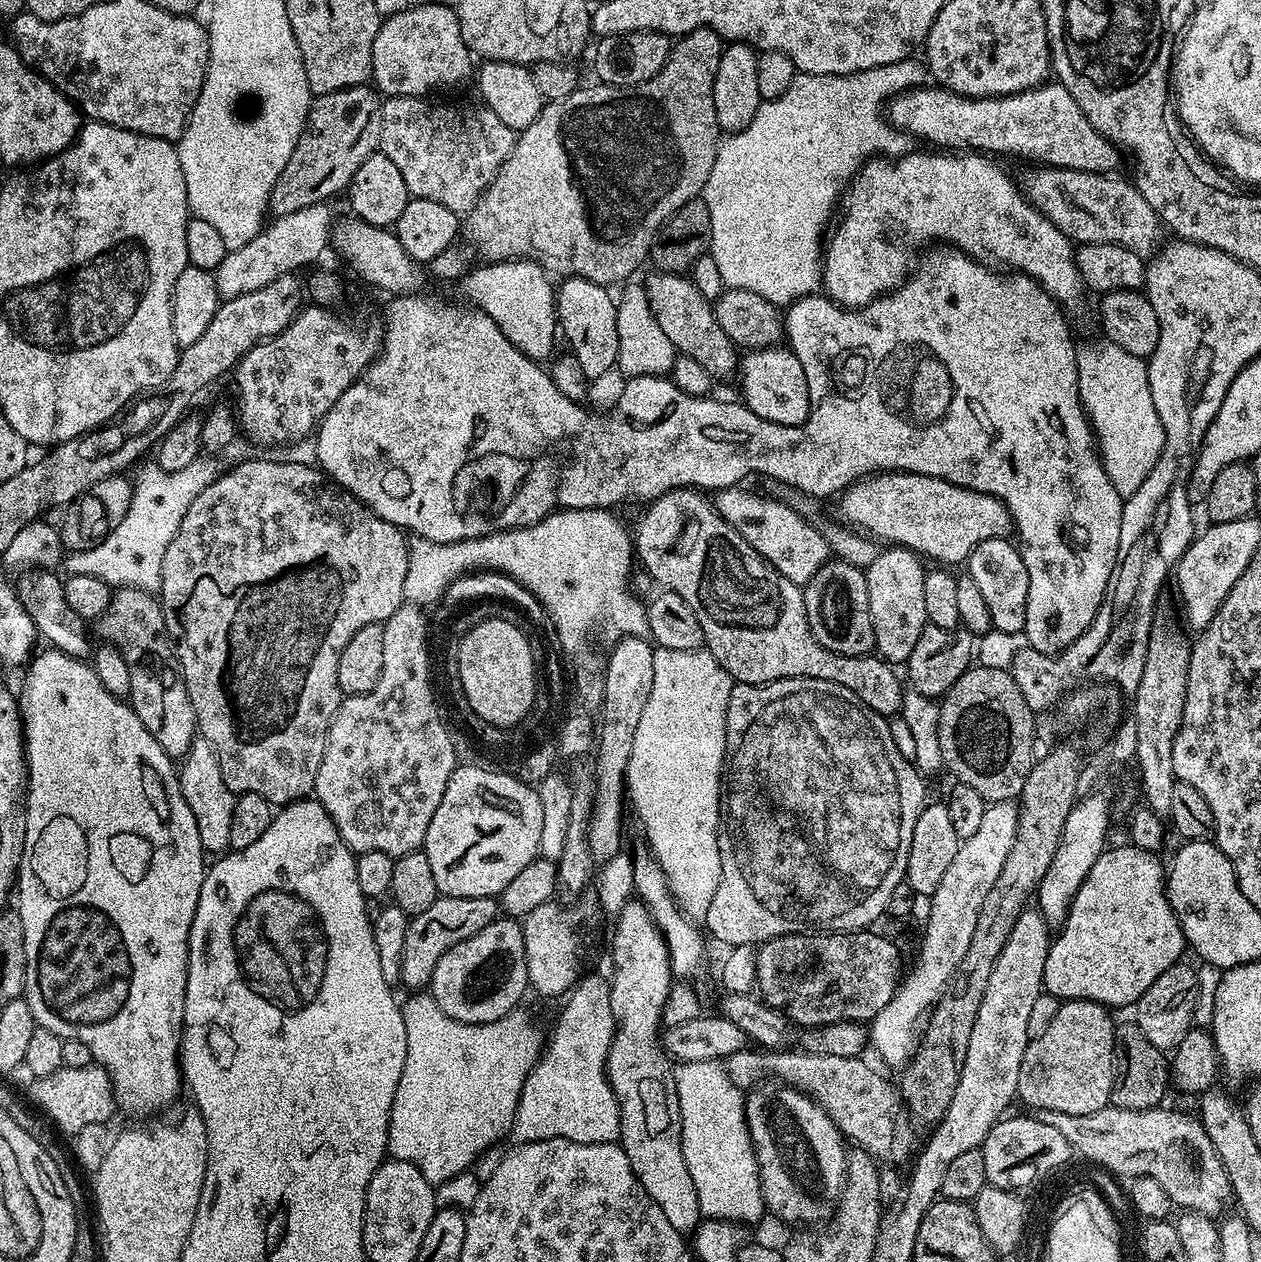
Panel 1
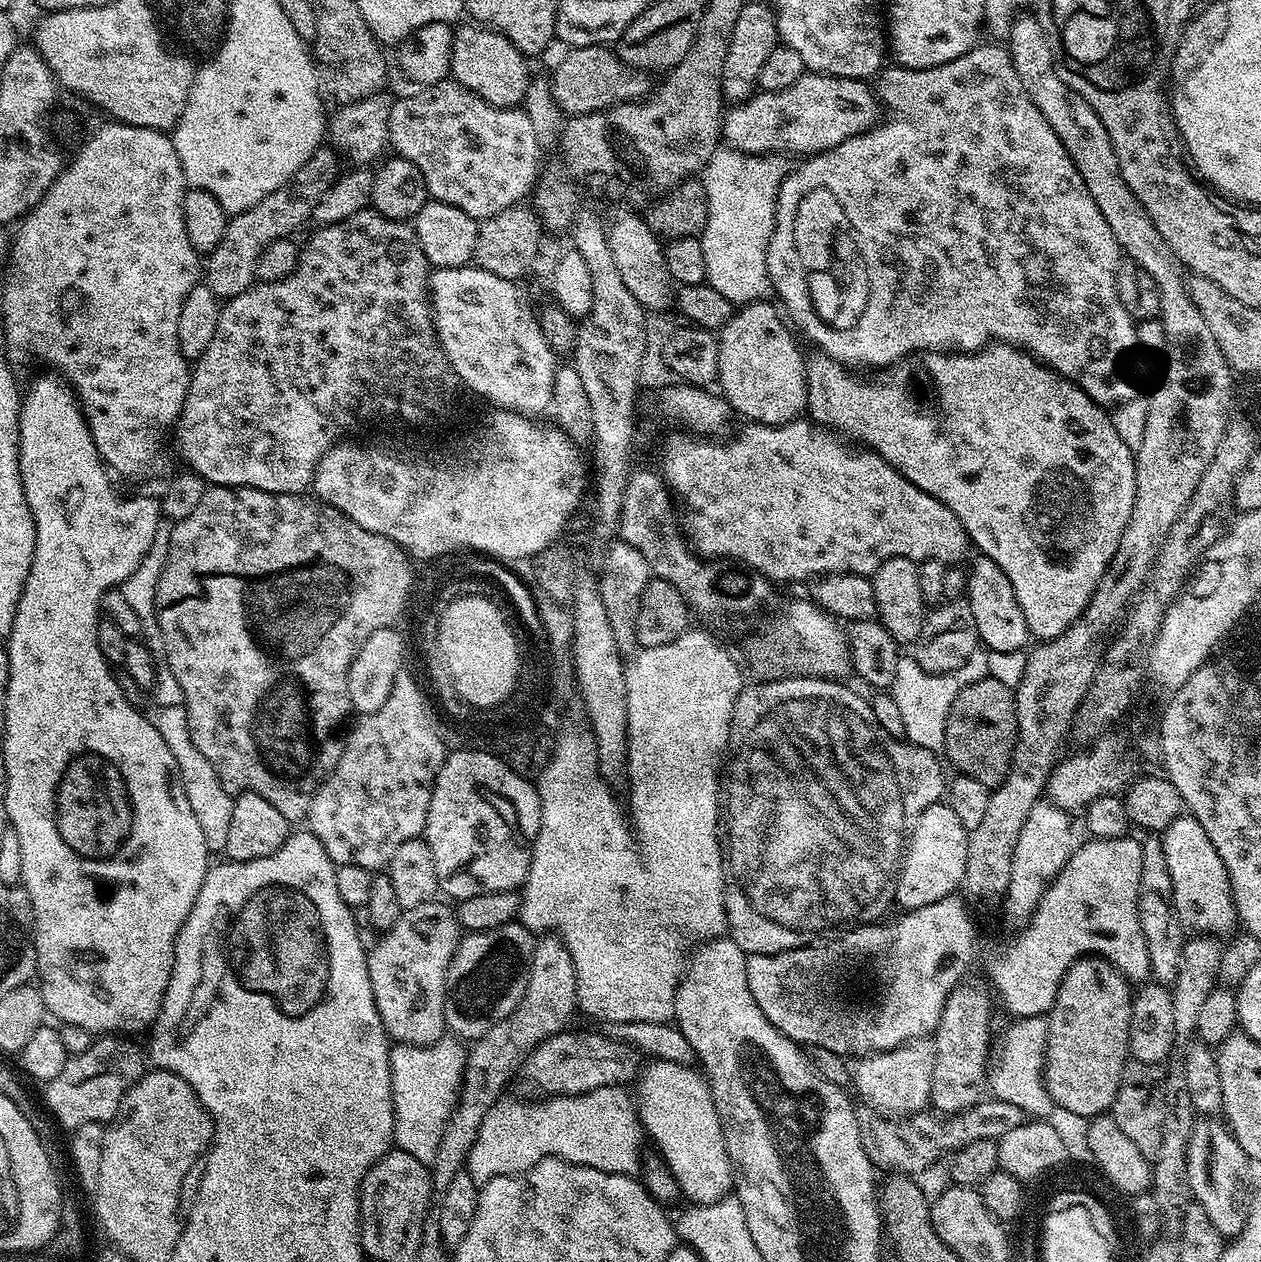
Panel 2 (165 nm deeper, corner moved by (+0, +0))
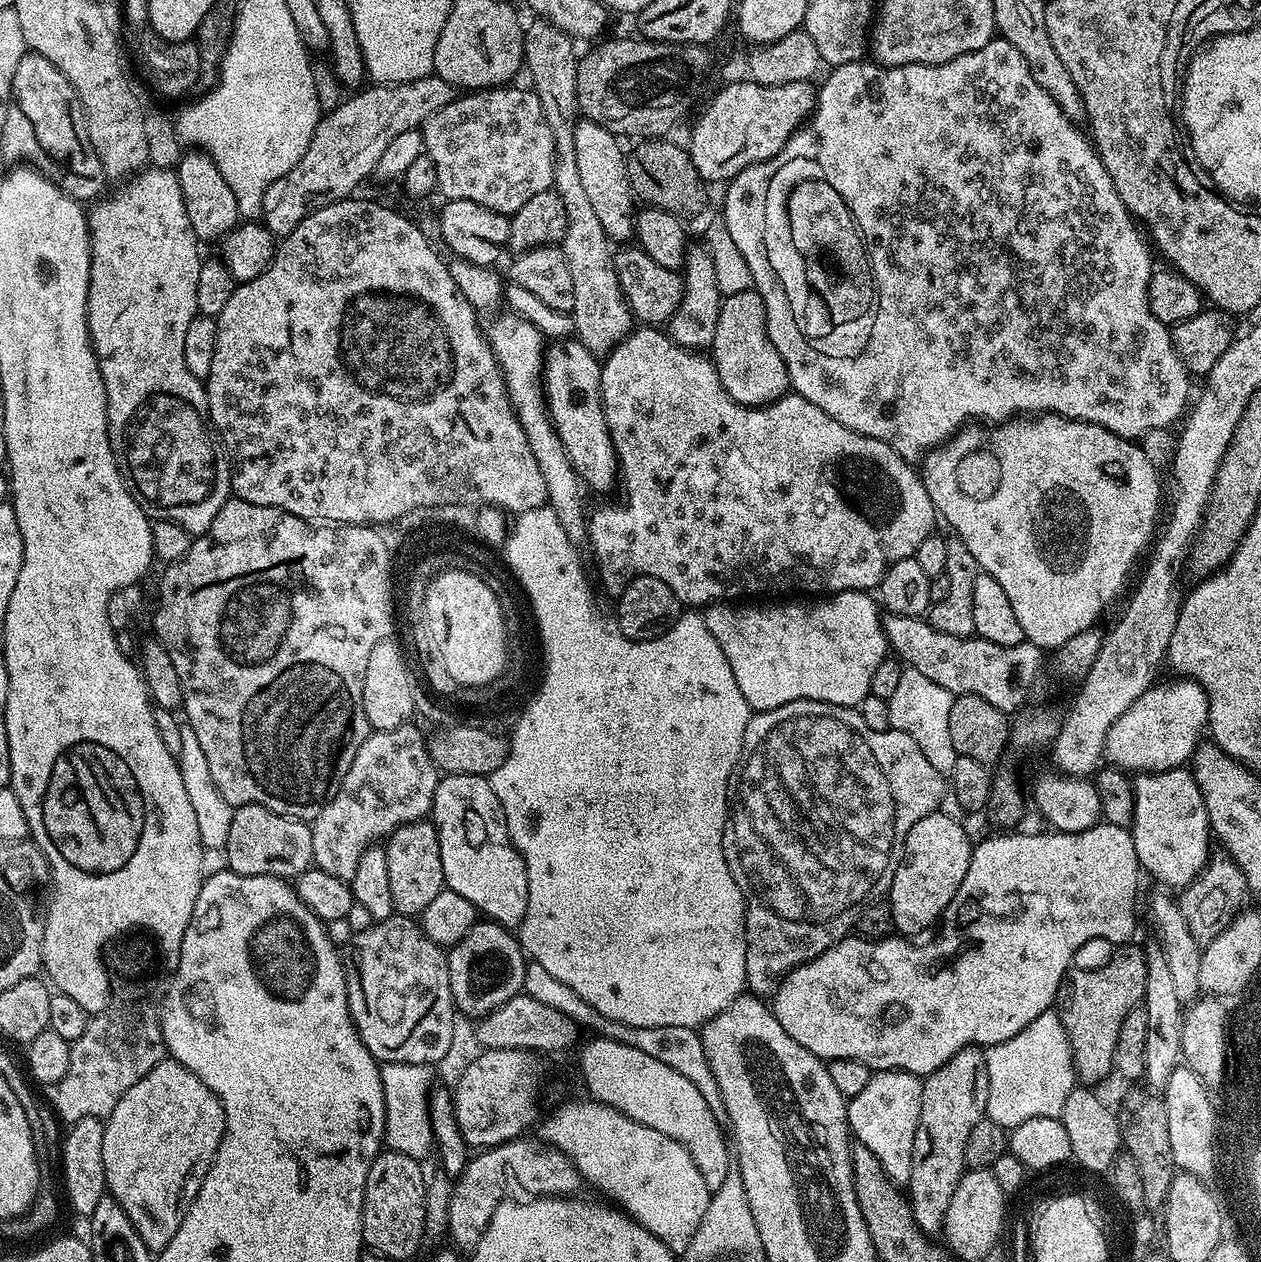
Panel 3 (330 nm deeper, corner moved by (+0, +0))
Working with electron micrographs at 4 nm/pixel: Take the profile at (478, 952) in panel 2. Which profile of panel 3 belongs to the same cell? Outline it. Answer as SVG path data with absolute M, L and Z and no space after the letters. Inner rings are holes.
M478 922L457 944L446 952L452 1003L461 1017L483 1018L501 1008L510 998L521 995L524 987L526 953L520 941L504 925Z

